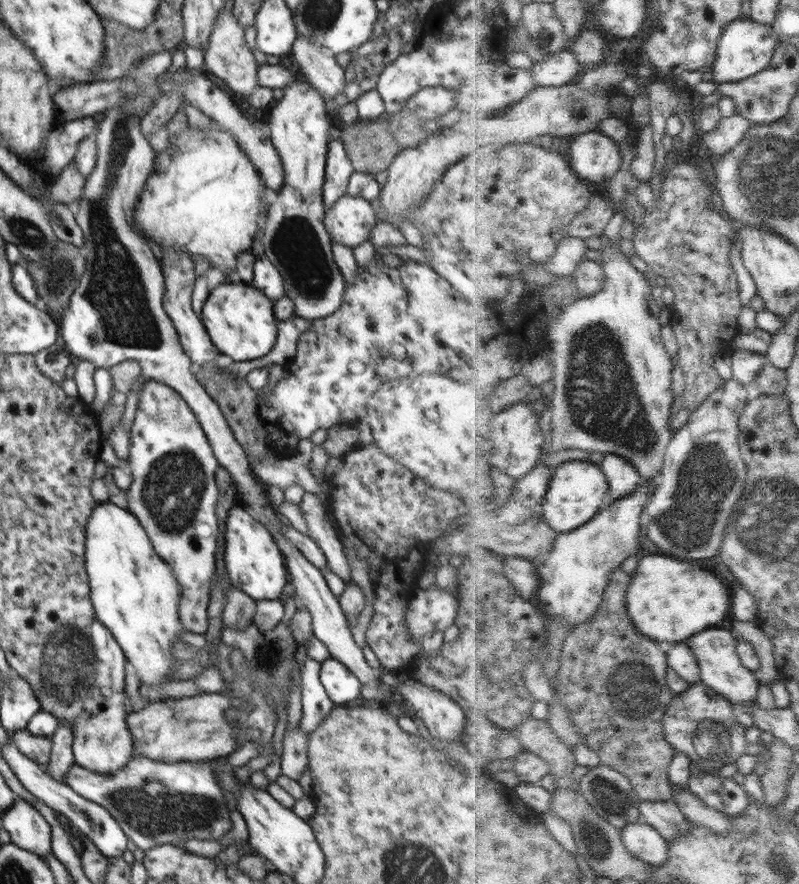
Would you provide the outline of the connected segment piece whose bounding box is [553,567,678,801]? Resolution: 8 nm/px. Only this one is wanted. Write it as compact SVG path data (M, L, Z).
M616 567L612 573L612 580L609 587L605 592L604 602L601 604L600 610L594 615L594 618L586 624L580 624L579 626L571 629L570 635L566 639L565 649L562 655L562 666L560 669L560 675L556 677L556 681L553 682L558 692L561 694L562 700L570 707L571 717L575 720L575 723L581 730L581 735L585 738L585 744L599 754L601 758L601 764L614 767L616 770L623 772L632 781L635 790L640 795L640 798L644 801L667 801L675 798L674 792L676 792L673 781L671 780L670 767L677 755L677 749L669 741L665 731L665 718L666 713L669 711L670 706L674 702L673 689L670 687L670 681L668 681L668 671L670 666L669 653L664 652L660 648L660 641L654 640L649 636L643 634L637 629L634 619L631 617L628 608L628 591L629 586L632 584L633 575L624 572L624 568Z

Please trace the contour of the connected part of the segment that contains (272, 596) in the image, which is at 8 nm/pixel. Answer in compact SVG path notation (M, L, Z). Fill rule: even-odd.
M243 505L233 506L227 519L224 562L229 582L255 601L281 600L290 588L290 579L274 537Z

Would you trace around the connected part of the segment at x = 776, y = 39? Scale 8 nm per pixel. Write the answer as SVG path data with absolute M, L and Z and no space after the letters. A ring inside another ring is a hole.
M742 16L730 23L722 36L717 63L711 67L714 80L719 83L740 82L765 71L773 63L781 39L774 27L752 20L751 17Z

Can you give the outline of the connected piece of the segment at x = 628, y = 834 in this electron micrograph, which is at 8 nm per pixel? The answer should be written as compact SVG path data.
M638 821L626 825L623 839L626 846L646 863L652 866L668 864L671 842L652 824Z

